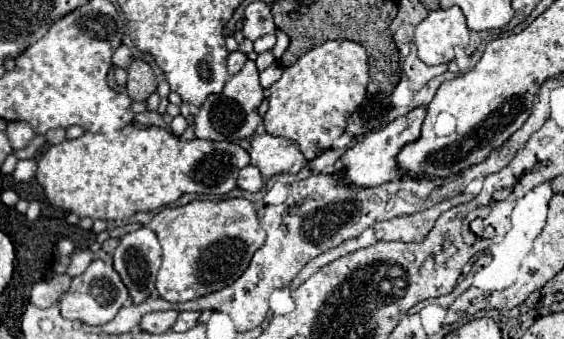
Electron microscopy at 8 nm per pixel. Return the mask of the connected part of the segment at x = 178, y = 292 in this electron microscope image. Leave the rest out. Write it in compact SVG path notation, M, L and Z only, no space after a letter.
M246 198L194 200L184 206L166 206L150 220L148 228L152 232L156 232L160 244L164 248L162 266L158 270L158 280L156 280L156 290L168 302L196 300L204 294L210 294L210 292L230 286L248 268L252 254L266 242L266 232L260 226L256 208Z

